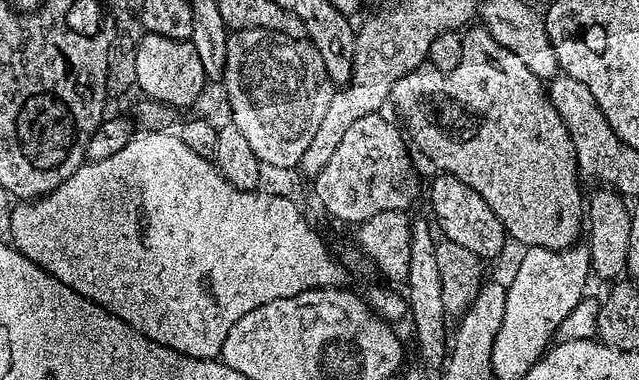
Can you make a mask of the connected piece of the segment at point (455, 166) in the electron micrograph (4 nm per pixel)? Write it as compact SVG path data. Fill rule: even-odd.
M482 26L471 28L469 27L463 33L461 62L456 69L450 70L449 73L443 73L429 62L421 64L410 74L398 78L398 82L392 88L391 107L396 107L397 114L404 119L403 127L406 129L407 139L411 141L414 148L414 143L416 143L417 150L436 167L437 173L458 178L458 182L466 182L466 186L470 186L470 190L482 194L486 206L490 206L490 210L494 210L494 214L498 214L498 222L502 222L505 233L511 239L513 236L525 249L544 247L552 251L561 251L569 248L581 239L582 229L586 224L586 196L585 193L580 193L579 182L581 183L581 181L578 179L574 142L570 138L558 110L554 110L554 106L548 98L545 81L541 80L539 76L535 76L530 70L530 66L526 66L526 62L522 62L522 58L518 58L518 54L510 54L510 50L506 50L506 46L494 42L494 38Z

